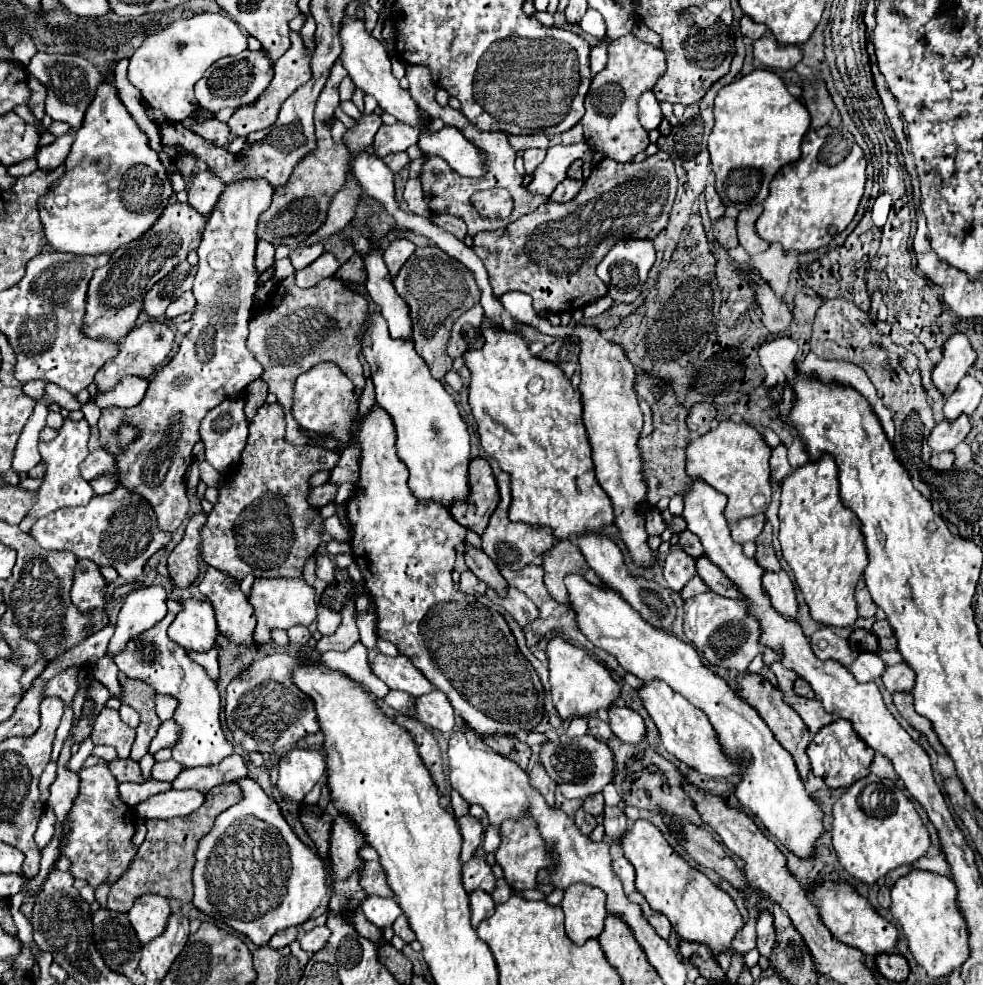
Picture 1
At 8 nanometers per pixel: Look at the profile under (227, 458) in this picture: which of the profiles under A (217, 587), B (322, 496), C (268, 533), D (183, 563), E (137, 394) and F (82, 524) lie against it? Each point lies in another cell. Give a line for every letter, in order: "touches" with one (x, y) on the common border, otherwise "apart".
A: apart
B: apart
C: touches (243, 448)
D: apart
E: apart
F: apart

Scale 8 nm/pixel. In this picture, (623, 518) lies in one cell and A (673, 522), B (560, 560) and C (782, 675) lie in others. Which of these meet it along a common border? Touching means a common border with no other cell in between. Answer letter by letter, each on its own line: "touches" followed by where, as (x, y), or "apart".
A: apart
B: apart
C: apart

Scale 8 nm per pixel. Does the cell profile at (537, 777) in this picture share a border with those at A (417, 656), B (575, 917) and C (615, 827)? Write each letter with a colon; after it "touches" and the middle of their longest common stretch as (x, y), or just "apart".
A: apart
B: apart
C: apart

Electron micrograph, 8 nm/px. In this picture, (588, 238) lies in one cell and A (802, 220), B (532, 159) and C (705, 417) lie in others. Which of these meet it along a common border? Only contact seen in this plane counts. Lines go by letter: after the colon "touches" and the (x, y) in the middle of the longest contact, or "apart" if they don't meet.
A: apart
B: apart
C: apart

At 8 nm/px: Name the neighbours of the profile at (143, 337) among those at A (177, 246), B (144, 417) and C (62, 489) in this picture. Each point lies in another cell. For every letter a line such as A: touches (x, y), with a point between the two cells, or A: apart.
A: touches (125, 335)
B: touches (158, 368)
C: apart

